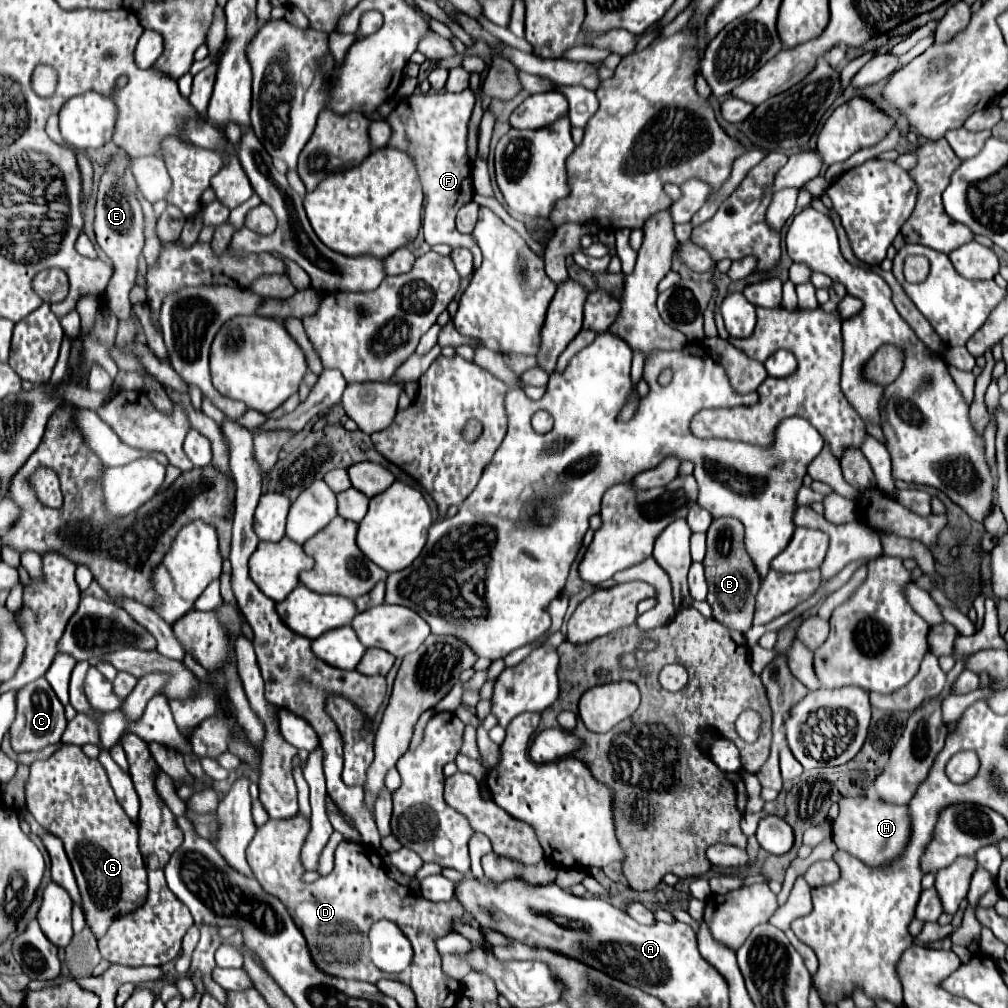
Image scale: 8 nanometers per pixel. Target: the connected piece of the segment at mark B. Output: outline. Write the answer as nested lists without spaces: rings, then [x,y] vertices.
[[[733,517],[715,519],[707,531],[707,555],[705,555],[705,575],[709,583],[707,603],[713,609],[713,619],[721,625],[745,633],[751,629],[755,595],[759,591],[761,579],[755,571],[751,557],[743,547],[743,525]]]

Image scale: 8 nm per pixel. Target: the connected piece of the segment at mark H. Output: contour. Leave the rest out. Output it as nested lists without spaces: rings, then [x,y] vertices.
[[[843,797],[839,801],[839,817],[833,821],[833,841],[841,851],[861,859],[869,867],[881,867],[881,863],[893,863],[905,843],[909,843],[909,807],[881,803],[875,797]]]

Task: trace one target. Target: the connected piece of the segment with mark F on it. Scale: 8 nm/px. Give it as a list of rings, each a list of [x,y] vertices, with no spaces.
[[[471,89],[463,93],[415,93],[405,97],[385,119],[391,127],[389,147],[407,151],[407,155],[417,163],[417,173],[421,175],[421,187],[425,195],[423,203],[423,231],[429,245],[447,243],[451,247],[469,247],[475,257],[475,267],[481,265],[481,249],[473,243],[473,235],[463,235],[455,229],[457,211],[473,201],[473,163],[467,155],[467,135],[469,121],[475,105],[475,95]]]

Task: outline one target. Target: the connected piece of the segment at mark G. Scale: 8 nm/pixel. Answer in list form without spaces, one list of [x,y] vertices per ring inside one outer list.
[[[63,745],[47,761],[35,761],[25,783],[25,795],[29,813],[63,841],[81,893],[87,927],[95,939],[101,939],[113,919],[135,911],[147,899],[147,867],[137,847],[137,825],[117,803],[103,765],[89,759],[77,745]]]

